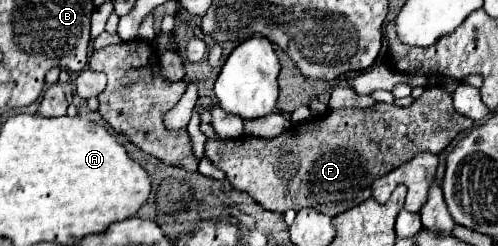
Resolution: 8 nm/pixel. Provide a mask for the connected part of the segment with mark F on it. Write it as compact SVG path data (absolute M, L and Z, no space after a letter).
M425 88L423 96L411 106L373 104L369 108L341 108L323 116L311 118L297 128L289 128L277 138L241 136L233 140L207 138L205 158L209 158L219 170L223 170L233 188L245 190L265 210L285 212L289 208L299 210L305 206L317 208L327 216L337 216L367 198L371 198L371 184L377 176L391 172L393 168L409 162L419 152L439 154L459 132L473 126L473 120L461 116L453 108L453 98L443 88Z

